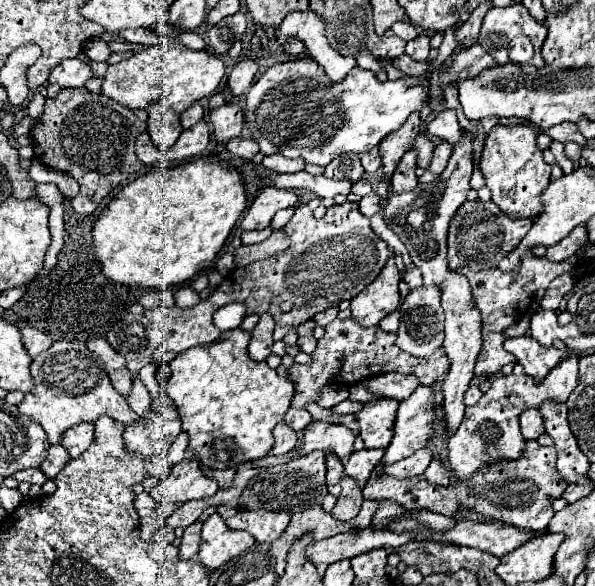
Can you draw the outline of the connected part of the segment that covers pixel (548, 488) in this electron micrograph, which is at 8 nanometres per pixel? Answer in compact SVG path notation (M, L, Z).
M526 441L524 457L520 457L518 461L502 461L498 465L484 467L474 477L466 481L452 481L448 487L430 485L422 475L400 481L386 473L372 473L362 493L364 499L394 499L408 511L428 509L448 517L452 517L456 509L464 505L486 519L504 521L526 531L542 531L548 527L554 515L552 501L562 495L566 485L568 483L558 475L554 467L554 447L542 447L538 445L538 441Z

